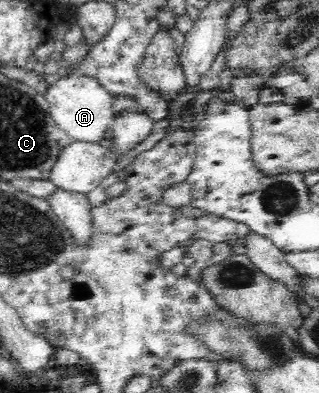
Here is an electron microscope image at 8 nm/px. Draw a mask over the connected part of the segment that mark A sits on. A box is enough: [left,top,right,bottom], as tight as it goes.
[45,75,115,143]

